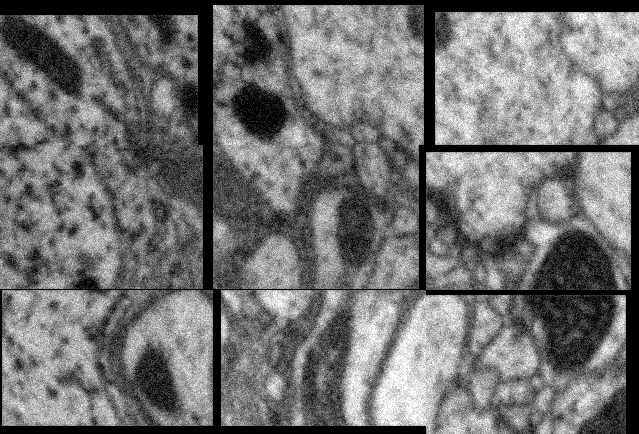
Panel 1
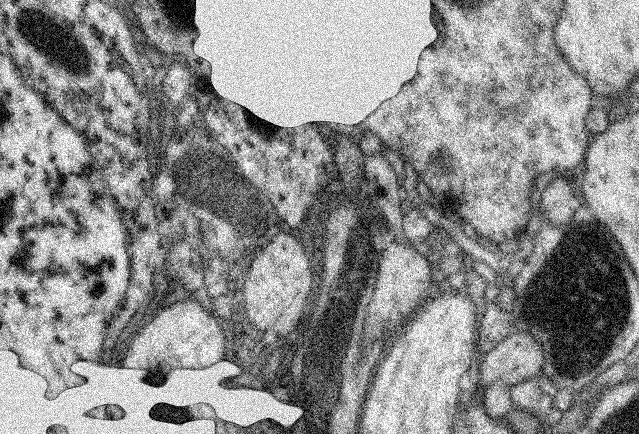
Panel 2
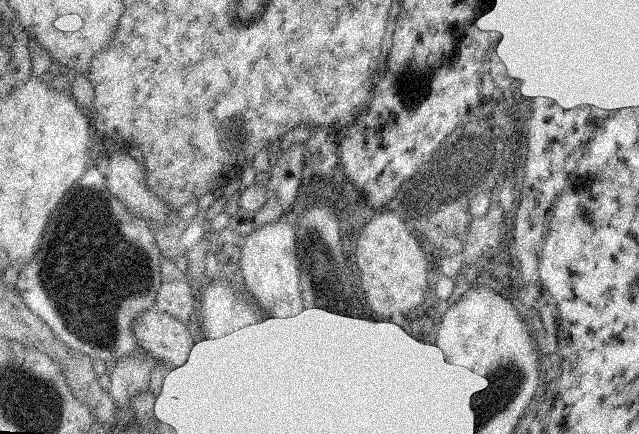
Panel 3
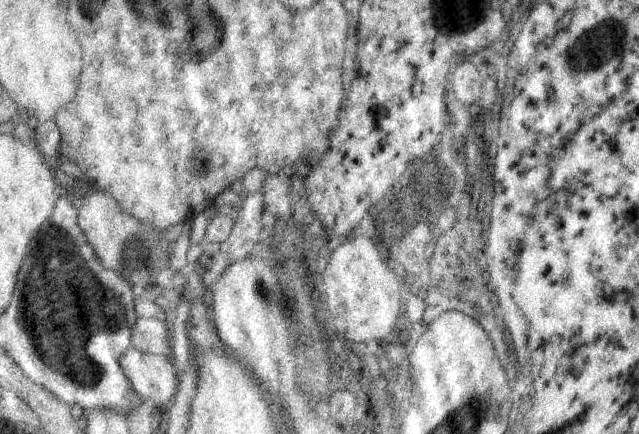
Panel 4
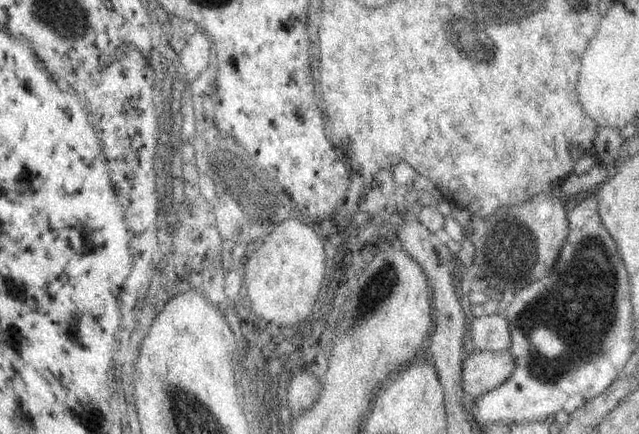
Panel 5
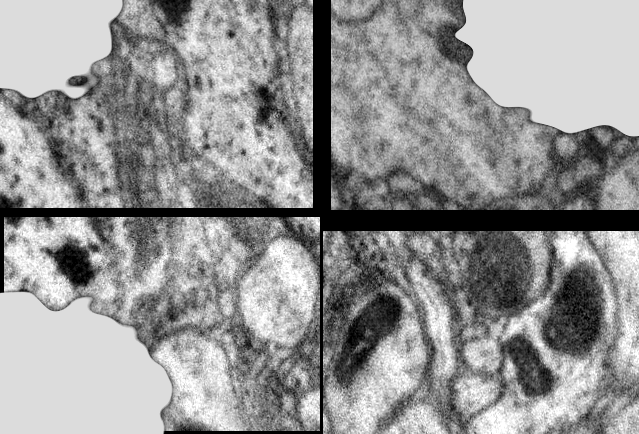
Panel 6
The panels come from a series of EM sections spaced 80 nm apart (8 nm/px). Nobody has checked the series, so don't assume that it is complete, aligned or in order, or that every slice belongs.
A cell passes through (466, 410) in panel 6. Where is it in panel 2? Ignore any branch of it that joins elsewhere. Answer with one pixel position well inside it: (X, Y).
(516, 359)

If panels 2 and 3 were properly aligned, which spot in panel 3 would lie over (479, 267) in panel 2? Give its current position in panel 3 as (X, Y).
(190, 235)

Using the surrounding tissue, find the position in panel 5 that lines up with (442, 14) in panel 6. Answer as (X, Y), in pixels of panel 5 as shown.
(459, 12)

